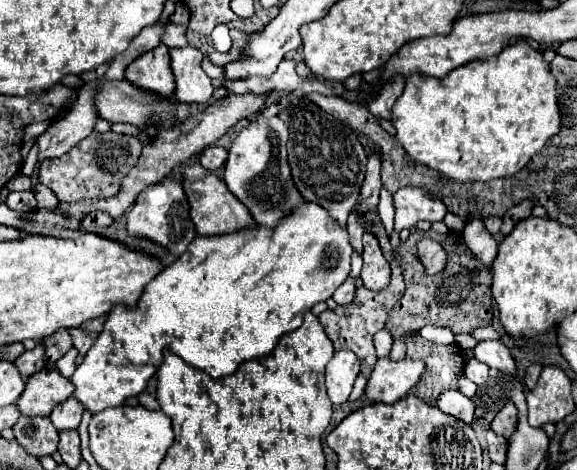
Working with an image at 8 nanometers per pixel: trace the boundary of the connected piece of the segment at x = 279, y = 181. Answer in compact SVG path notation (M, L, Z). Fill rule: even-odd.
M254 115L234 139L228 161L224 165L224 183L228 189L248 207L256 223L266 227L274 227L294 207L306 203L290 177L286 161L286 139L288 127L284 121L278 117L266 119L262 115Z

